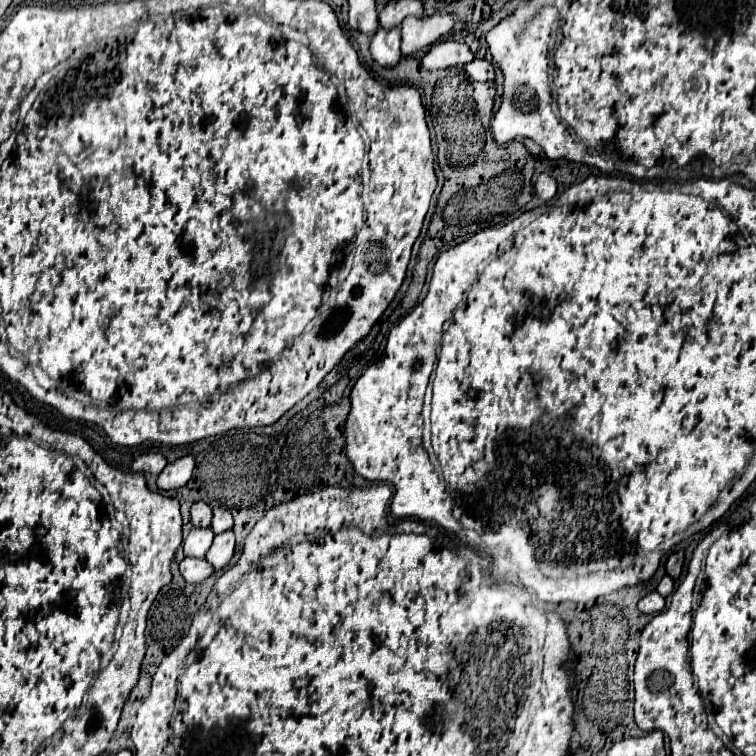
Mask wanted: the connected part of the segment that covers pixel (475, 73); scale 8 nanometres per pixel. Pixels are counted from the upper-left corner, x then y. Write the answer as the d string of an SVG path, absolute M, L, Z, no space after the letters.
M473 59L471 63L465 65L465 71L467 75L473 79L473 81L485 81L485 83L493 83L495 79L495 71L493 71L493 65L485 59Z

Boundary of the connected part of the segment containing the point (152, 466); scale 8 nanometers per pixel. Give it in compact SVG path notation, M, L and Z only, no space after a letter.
M145 453L141 457L137 457L131 465L131 471L135 473L151 473L151 475L159 475L163 471L163 467L167 465L165 457L161 453Z

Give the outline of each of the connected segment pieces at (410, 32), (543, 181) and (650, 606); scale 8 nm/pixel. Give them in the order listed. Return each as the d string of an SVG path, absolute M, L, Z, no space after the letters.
M435 13L421 19L405 19L401 23L401 51L403 55L417 55L419 51L427 51L433 43L445 39L455 25L453 15Z
M541 173L537 177L537 183L535 183L535 195L541 199L541 201L549 201L555 197L555 191L557 191L557 183L555 179L549 175L549 173Z
M657 591L645 595L645 597L639 601L639 611L641 611L641 613L653 613L653 615L655 615L655 613L663 611L663 607L665 607L665 599L663 599Z

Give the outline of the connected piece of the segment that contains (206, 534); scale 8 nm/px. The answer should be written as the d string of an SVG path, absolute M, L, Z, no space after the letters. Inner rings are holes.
M193 527L187 535L187 539L183 541L183 553L185 557L197 557L197 559L205 559L211 543L213 543L213 531L211 529L199 529Z

